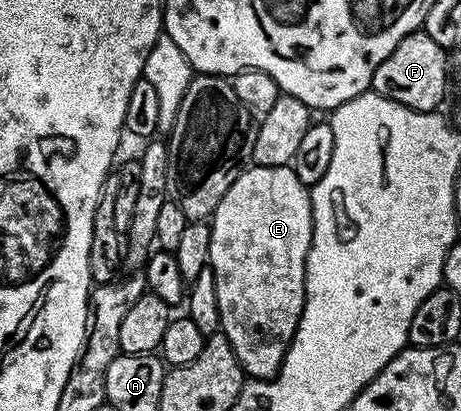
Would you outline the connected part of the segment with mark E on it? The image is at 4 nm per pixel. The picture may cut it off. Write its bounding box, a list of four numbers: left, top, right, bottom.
[209,166,314,379]

